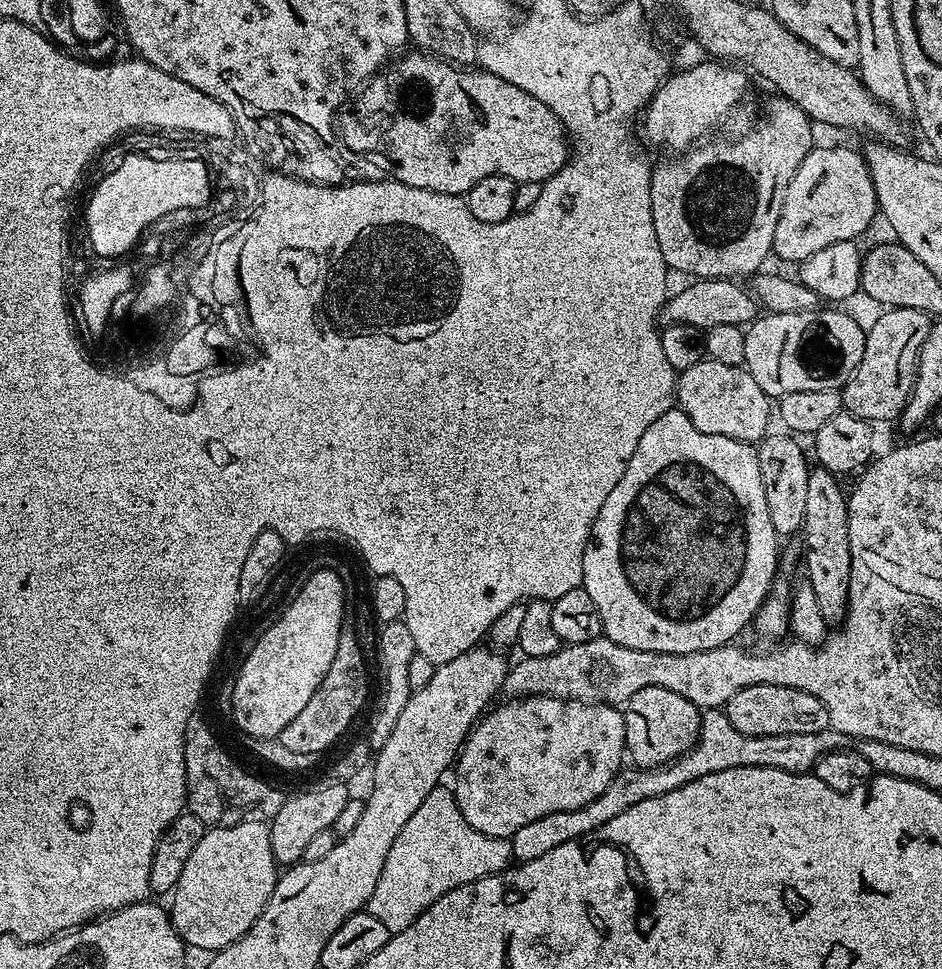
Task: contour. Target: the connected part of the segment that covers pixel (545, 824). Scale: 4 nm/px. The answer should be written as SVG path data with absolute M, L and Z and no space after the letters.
M718 708L707 709L700 718L700 737L696 739L696 744L689 752L682 754L677 760L671 760L669 764L660 765L659 768L621 767L616 777L610 782L610 786L594 802L578 810L562 810L554 814L546 814L546 818L534 818L534 822L526 822L522 830L518 830L510 837L513 861L523 862L542 858L542 854L554 850L554 846L562 846L562 842L584 838L586 834L598 830L606 822L610 822L610 818L622 814L622 810L630 810L630 806L646 798L658 798L662 794L670 794L670 790L678 790L706 774L746 766L811 773L816 763L827 752L839 752L847 749L849 744L849 736L835 732L831 726L824 732L814 734L747 736L742 734L742 730L734 730L734 722L730 722L727 711Z

